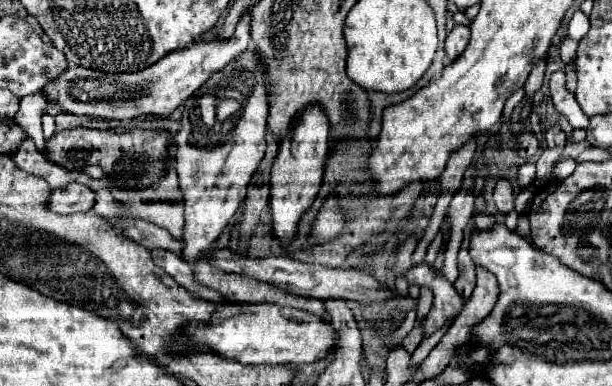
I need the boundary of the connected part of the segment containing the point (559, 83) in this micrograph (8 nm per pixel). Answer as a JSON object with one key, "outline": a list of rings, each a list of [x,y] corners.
{"outline":[[[556,70],[552,74],[552,78],[550,78],[550,94],[552,94],[552,102],[554,102],[554,108],[558,110],[558,114],[562,114],[574,128],[588,128],[590,118],[578,106],[574,94],[566,90],[564,70]]]}

